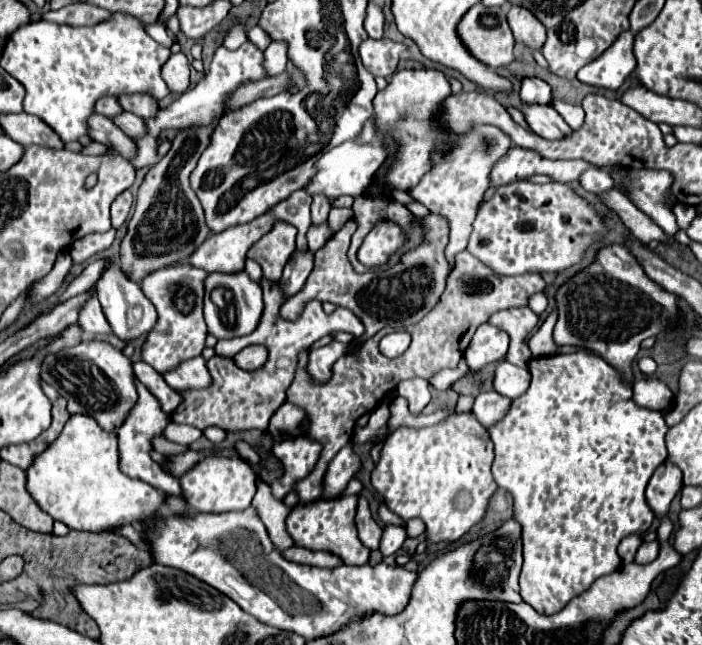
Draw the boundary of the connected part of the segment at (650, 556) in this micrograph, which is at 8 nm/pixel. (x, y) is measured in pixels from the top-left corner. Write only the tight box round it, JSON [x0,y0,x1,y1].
[636,541,660,563]

